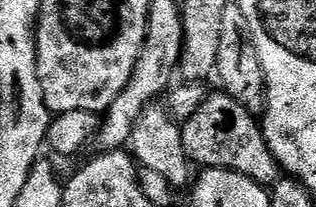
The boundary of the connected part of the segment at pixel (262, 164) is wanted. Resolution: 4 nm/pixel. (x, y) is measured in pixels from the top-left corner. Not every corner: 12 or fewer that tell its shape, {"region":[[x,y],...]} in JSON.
{"region":[[224,91],[184,122],[190,162],[272,187],[283,170],[250,106]]}

